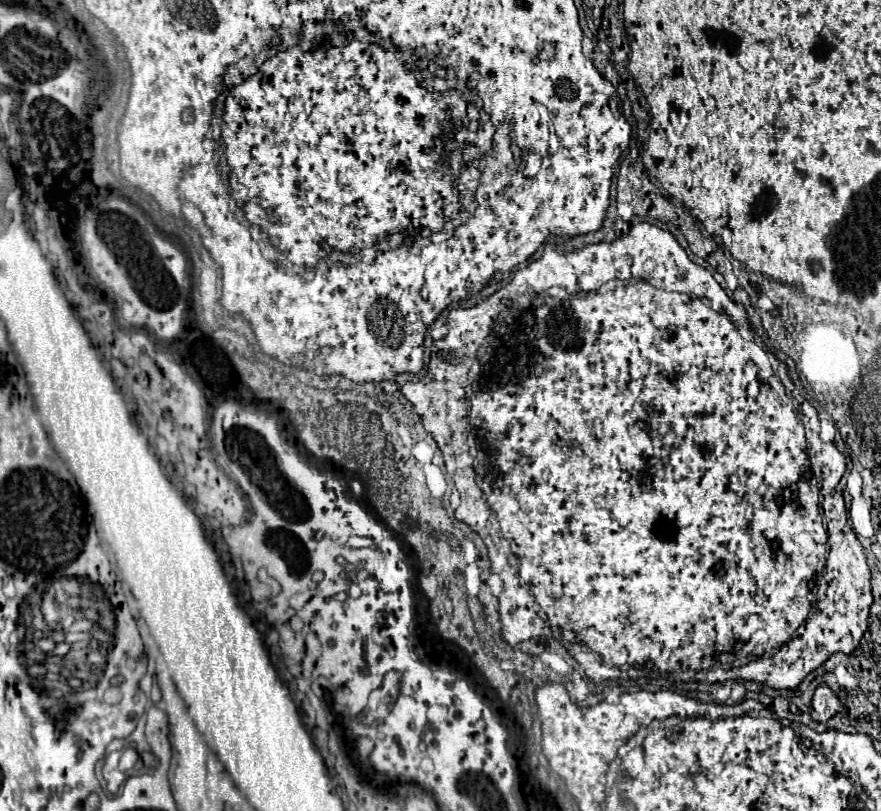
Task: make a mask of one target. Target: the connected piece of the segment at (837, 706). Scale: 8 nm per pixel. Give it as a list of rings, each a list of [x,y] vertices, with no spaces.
[[[820,685],[814,693],[814,699],[810,705],[810,715],[814,721],[826,723],[830,717],[840,713],[842,707],[844,707],[842,701],[832,693],[832,689],[828,685]]]

